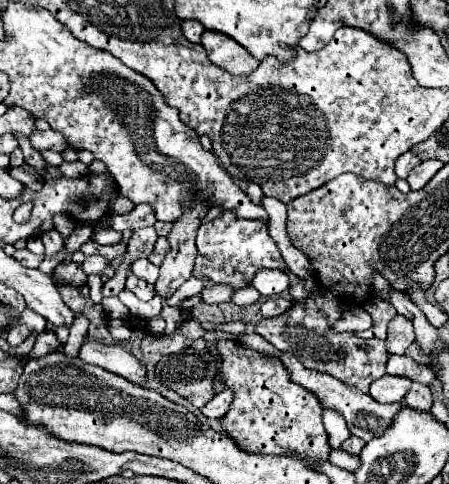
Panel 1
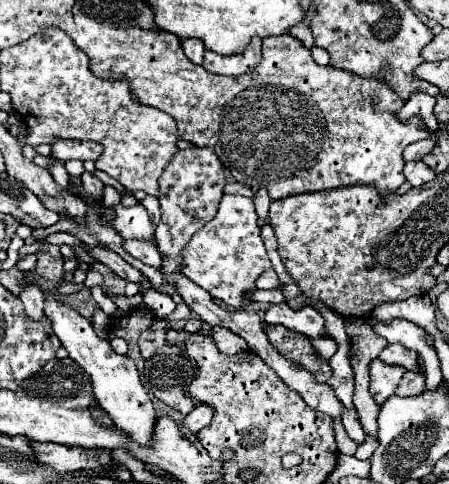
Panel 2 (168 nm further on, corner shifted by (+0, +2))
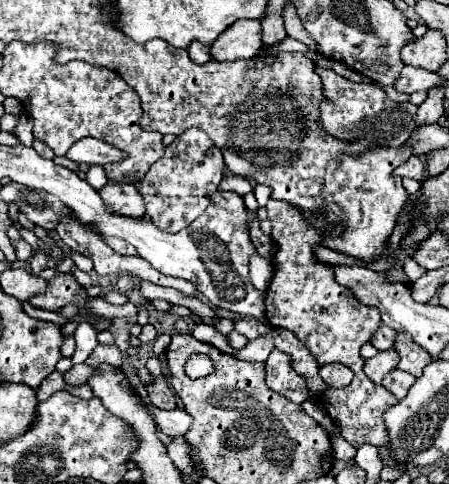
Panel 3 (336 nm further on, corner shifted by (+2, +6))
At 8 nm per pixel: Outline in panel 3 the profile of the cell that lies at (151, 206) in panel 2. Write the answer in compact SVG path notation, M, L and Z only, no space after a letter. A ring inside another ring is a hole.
M109 182L99 190L99 196L109 204L111 210L115 210L115 214L125 214L125 216L145 214L143 196L139 196L139 190L135 186Z

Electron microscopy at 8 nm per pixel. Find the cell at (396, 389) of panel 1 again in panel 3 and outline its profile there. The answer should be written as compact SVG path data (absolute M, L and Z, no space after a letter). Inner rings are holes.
M393 348L389 350L383 350L383 352L377 352L373 358L365 360L363 364L363 372L375 382L375 384L381 384L383 376L387 372L391 372L397 364L397 352Z

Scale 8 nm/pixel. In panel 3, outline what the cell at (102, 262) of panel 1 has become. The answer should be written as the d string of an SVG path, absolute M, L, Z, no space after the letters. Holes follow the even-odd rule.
M67 272L67 274L55 274L55 276L47 282L47 290L45 290L43 294L31 296L31 298L29 298L29 304L31 304L33 308L49 310L49 312L61 312L65 306L75 304L75 306L79 306L77 314L83 316L83 318L87 318L87 322L93 324L93 328L95 328L97 332L111 330L113 320L93 314L93 312L87 308L87 300L89 300L89 296L87 296L85 288L75 280L75 276L73 276L71 272Z

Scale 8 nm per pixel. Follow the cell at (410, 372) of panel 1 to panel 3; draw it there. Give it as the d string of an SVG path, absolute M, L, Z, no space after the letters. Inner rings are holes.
M381 324L377 330L375 330L375 334L371 336L371 344L377 348L377 350L387 350L387 348L393 348L393 344L395 344L395 330L389 326L387 328L387 324Z

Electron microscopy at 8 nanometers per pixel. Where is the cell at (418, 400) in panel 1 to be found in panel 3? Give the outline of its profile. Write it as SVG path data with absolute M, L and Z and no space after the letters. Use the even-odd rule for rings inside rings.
M399 370L389 372L389 374L381 380L381 384L383 384L389 392L393 392L395 396L399 396L399 400L407 396L409 388L413 386L413 382L415 382L415 376L407 376L407 372L399 372Z

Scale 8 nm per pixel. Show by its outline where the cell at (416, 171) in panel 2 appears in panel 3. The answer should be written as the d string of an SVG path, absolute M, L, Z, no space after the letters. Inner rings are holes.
M411 156L405 164L401 164L401 166L395 170L395 176L421 180L421 176L423 176L423 164L421 164L421 160L419 160L417 156Z

